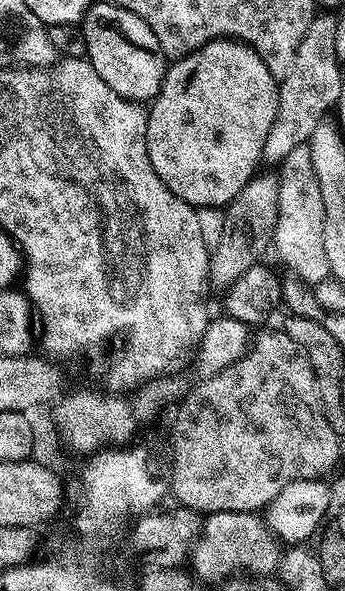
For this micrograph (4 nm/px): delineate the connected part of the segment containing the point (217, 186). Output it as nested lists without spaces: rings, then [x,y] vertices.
[[[219,38],[217,42],[204,44],[199,50],[194,50],[191,54],[185,54],[182,58],[171,61],[162,81],[160,92],[149,103],[146,116],[148,156],[156,176],[160,176],[160,180],[164,180],[164,184],[172,193],[180,196],[180,200],[184,200],[192,207],[213,206],[215,208],[225,208],[249,184],[251,178],[255,177],[256,171],[259,169],[257,166],[260,166],[262,162],[264,140],[268,140],[268,132],[276,120],[279,85],[279,79],[274,78],[272,72],[268,72],[268,66],[260,60],[260,56],[251,46],[230,38]]]

